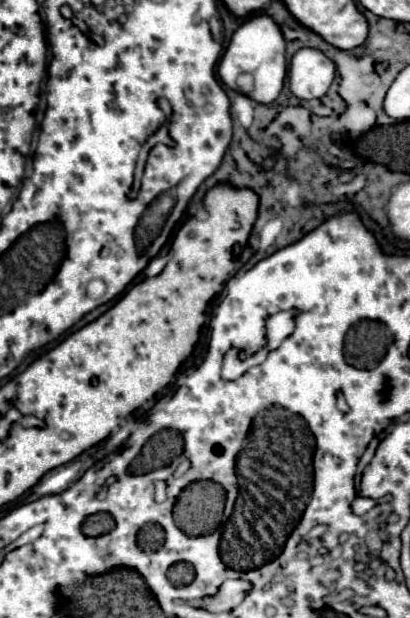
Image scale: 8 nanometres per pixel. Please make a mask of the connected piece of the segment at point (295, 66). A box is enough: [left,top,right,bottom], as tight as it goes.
[289,49,335,99]

